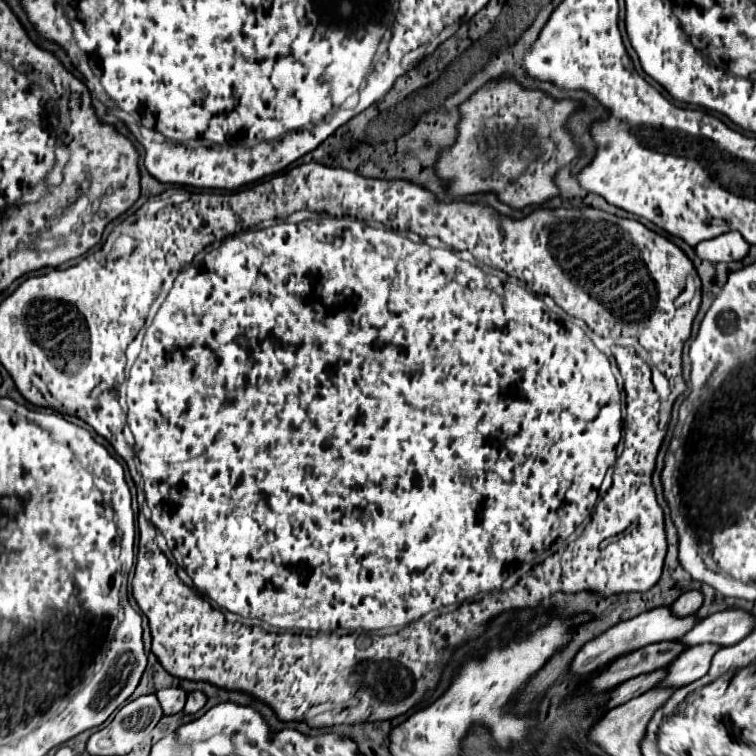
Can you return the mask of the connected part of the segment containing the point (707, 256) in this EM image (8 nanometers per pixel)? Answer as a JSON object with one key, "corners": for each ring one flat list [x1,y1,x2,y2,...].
{"corners":[[729,231,715,239,701,241,701,245,695,247,697,257,709,263,741,261,747,255,747,251,749,251,749,243,737,231]]}

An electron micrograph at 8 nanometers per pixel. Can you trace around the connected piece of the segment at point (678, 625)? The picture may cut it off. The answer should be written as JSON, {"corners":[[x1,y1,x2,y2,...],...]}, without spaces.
{"corners":[[661,607,661,609,653,609,653,611,647,611,647,613,641,613,629,621,623,621,623,623,617,623,615,627,607,629,605,633,601,633,599,637,587,641,579,653,573,657,571,661,571,675,589,675,593,671,597,671,599,667,611,663,613,659,621,657,621,655,627,655,631,651,637,651,645,645,651,645,651,643,661,643,661,641,675,641,677,637,681,637,681,633,689,631,693,625,697,623,697,617,691,615,691,617,673,617,669,607]]}

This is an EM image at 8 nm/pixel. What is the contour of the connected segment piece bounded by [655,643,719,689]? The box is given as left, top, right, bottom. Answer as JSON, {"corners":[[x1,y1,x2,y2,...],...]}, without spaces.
{"corners":[[713,643,685,649,673,663,669,663,665,667,667,675,657,683,655,689,683,687,683,685,689,685,691,681,697,681,701,675,705,675,709,671,711,657,717,649,719,647,713,645]]}

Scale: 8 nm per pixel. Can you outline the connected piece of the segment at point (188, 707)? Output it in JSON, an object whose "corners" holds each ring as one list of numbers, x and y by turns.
{"corners":[[191,691,187,693,187,703,185,703,185,713,197,713,205,705,207,697,201,691]]}

